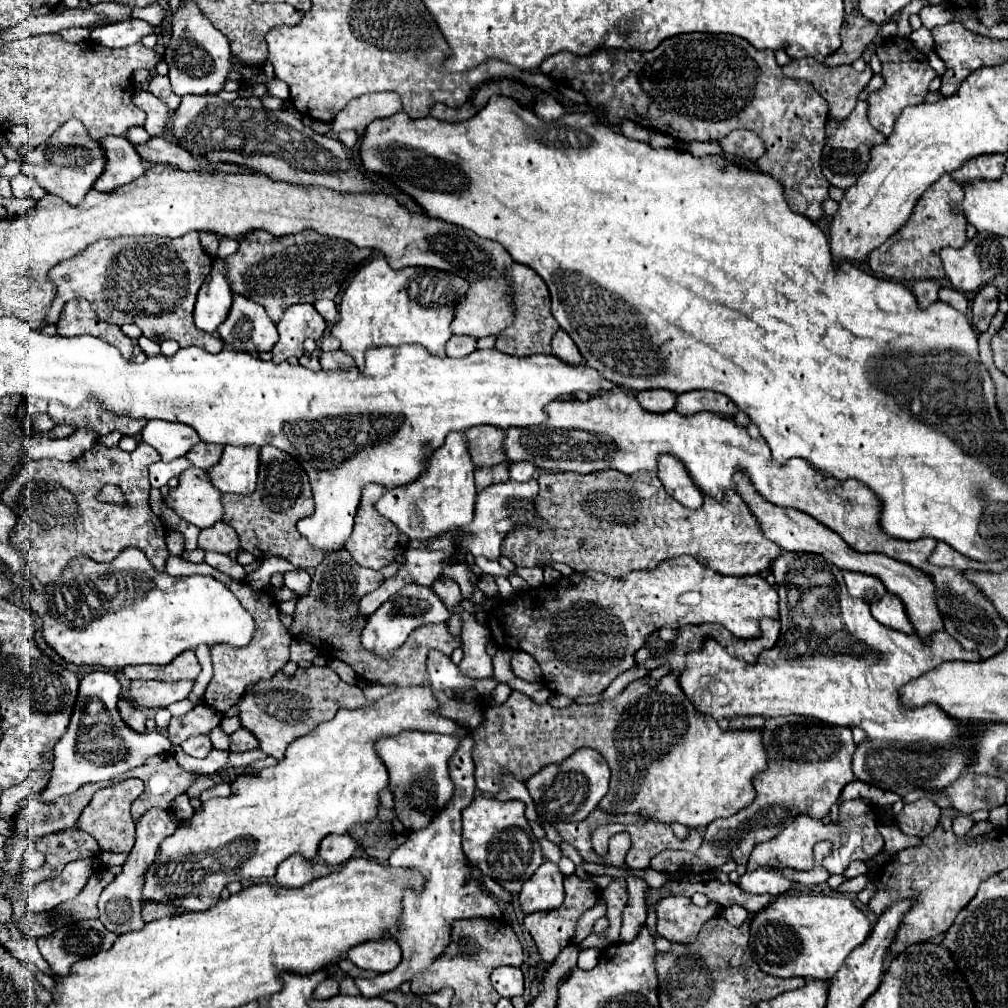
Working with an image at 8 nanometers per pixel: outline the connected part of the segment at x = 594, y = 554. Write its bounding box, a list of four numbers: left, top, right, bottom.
[501,469,781,575]

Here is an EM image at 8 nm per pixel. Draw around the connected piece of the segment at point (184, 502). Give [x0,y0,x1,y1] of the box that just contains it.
[163,467,223,529]

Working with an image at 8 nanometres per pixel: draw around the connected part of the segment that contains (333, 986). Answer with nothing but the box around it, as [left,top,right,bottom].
[313,977,339,999]

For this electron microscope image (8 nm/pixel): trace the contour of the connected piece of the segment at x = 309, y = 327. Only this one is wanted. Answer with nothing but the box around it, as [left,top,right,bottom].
[273,303,327,363]

